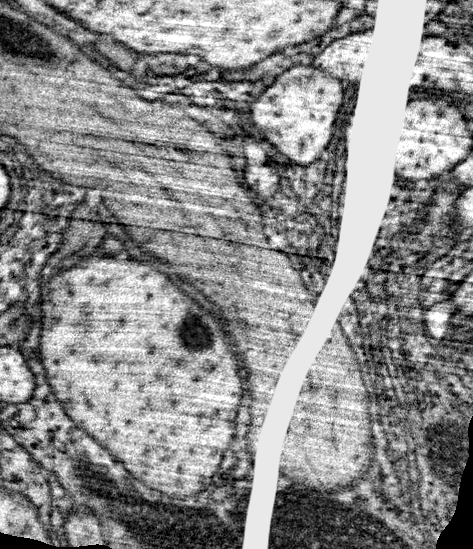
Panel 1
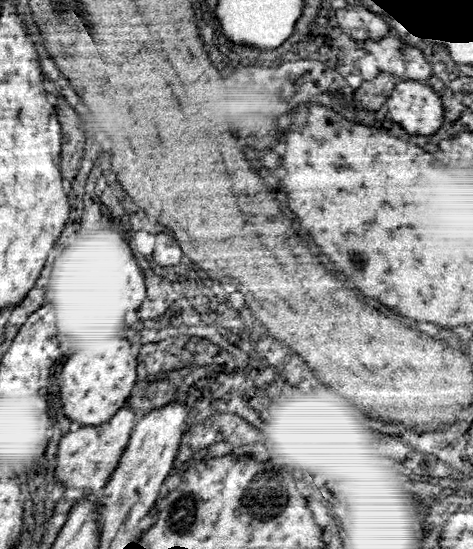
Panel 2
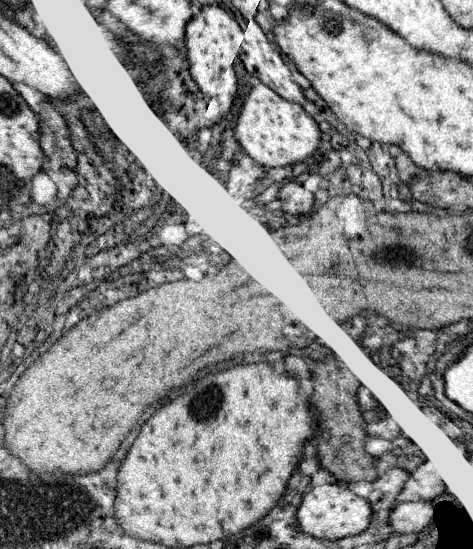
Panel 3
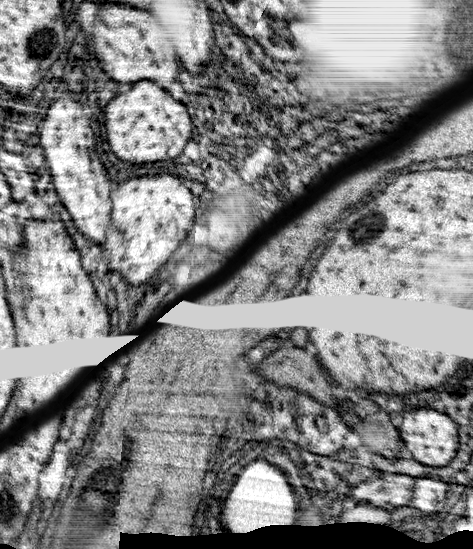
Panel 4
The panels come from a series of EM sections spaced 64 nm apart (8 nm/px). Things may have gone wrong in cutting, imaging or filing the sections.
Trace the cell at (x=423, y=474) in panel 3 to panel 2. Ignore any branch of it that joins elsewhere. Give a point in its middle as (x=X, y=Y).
(x=388, y=54)

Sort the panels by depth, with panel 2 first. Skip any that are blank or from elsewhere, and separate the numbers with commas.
2, 1, 4, 3

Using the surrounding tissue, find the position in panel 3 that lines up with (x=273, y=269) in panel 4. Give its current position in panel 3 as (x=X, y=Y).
(x=277, y=321)

